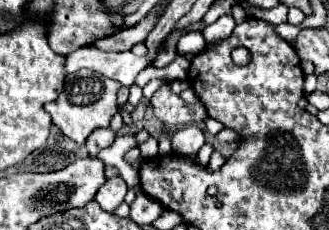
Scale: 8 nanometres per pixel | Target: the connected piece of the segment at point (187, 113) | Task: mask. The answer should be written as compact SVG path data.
M169 83L161 85L155 91L155 95L151 97L151 105L155 109L155 115L163 121L165 127L183 127L205 121L209 117L201 103L197 103L195 107L187 105L177 93L171 91Z

